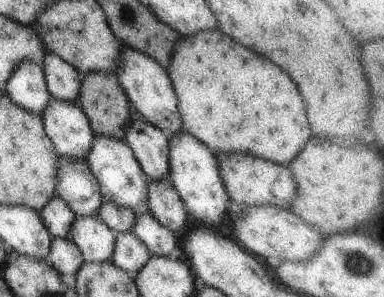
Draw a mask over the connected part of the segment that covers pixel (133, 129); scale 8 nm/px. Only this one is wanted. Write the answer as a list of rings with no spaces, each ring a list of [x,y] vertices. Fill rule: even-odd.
[[[132,109],[130,121],[124,127],[124,141],[132,150],[138,165],[140,165],[151,181],[162,181],[162,179],[168,178],[168,173],[170,173],[168,139],[167,131],[152,125],[150,121],[146,121],[144,117],[140,116],[140,113]]]

